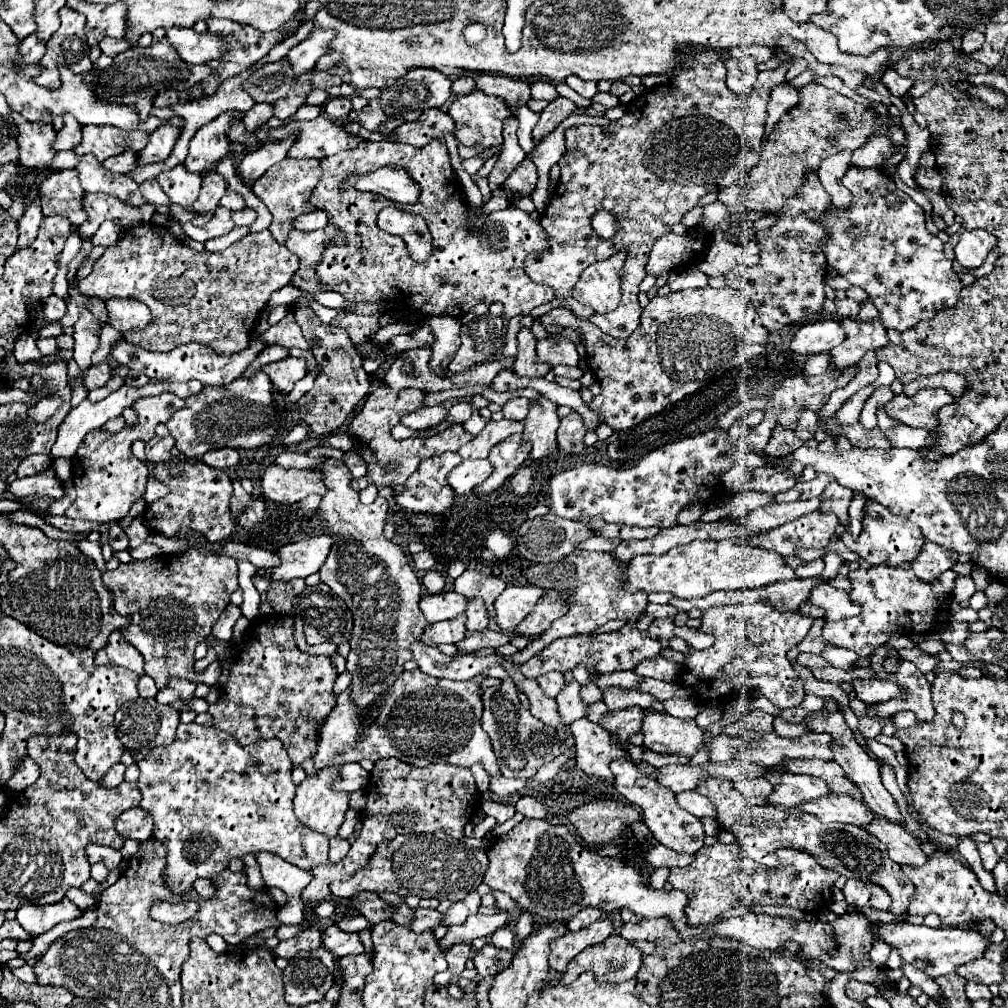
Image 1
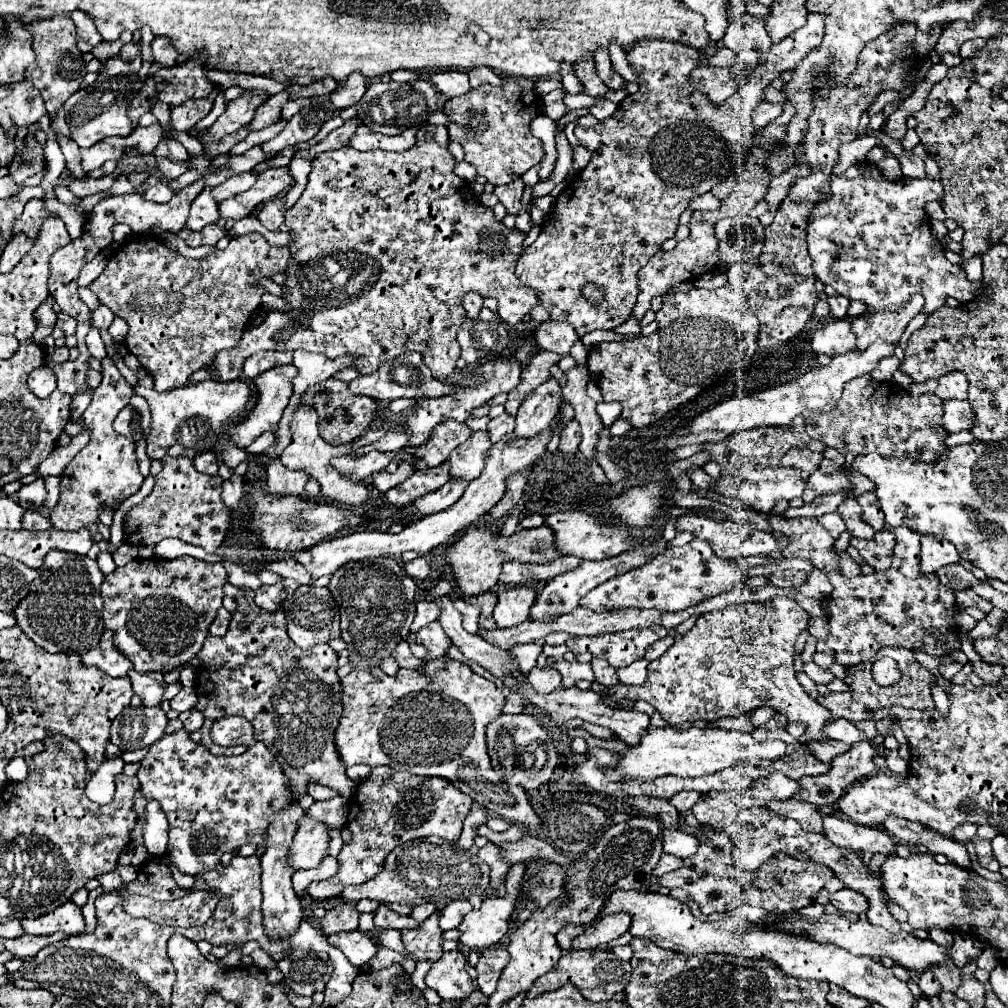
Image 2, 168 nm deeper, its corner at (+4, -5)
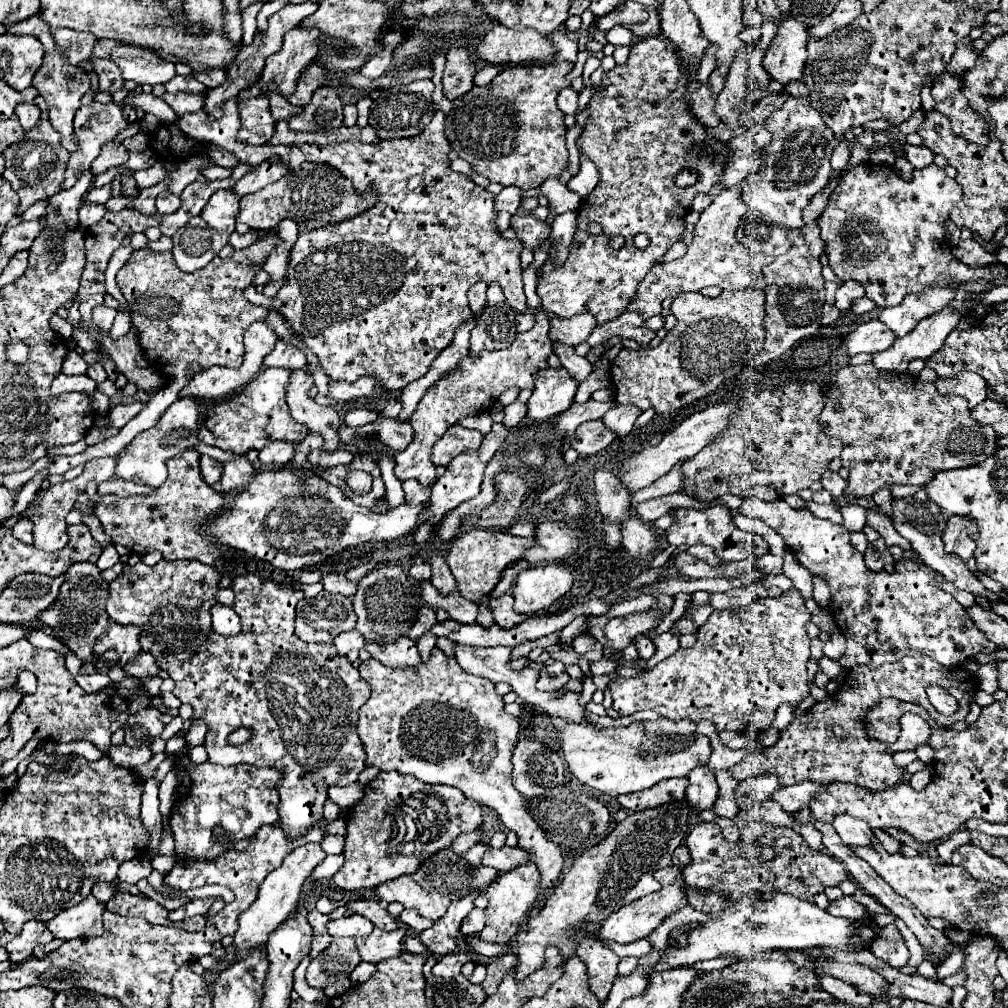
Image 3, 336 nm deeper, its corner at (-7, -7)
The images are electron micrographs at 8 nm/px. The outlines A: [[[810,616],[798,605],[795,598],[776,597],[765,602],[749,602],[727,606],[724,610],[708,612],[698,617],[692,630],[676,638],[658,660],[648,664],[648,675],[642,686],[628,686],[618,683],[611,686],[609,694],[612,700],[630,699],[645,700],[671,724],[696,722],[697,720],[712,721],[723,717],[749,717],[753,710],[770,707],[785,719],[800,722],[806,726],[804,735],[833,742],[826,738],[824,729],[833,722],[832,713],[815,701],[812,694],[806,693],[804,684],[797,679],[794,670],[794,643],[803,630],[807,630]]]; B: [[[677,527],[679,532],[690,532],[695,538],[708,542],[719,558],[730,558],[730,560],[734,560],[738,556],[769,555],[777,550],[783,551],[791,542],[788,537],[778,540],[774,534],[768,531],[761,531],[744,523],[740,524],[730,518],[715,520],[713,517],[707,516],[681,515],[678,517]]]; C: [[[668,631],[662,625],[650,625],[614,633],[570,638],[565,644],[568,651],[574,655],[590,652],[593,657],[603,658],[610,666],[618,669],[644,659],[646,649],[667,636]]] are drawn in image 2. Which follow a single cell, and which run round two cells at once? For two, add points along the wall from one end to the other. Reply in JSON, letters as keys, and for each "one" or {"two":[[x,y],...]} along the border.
{"A":"one","B":"one","C":"one"}

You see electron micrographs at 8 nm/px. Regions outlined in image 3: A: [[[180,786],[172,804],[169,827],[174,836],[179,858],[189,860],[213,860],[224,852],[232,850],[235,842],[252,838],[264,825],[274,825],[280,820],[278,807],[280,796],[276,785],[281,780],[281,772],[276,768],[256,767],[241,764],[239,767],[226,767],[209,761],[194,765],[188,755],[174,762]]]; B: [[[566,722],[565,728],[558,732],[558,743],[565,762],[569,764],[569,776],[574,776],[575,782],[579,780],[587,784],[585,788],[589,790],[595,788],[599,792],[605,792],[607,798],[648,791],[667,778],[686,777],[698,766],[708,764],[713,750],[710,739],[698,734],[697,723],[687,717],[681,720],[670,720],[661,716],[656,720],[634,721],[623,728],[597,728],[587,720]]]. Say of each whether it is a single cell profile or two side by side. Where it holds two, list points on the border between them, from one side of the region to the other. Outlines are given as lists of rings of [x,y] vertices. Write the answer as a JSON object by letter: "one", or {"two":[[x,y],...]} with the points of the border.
{"A":"one","B":"one"}

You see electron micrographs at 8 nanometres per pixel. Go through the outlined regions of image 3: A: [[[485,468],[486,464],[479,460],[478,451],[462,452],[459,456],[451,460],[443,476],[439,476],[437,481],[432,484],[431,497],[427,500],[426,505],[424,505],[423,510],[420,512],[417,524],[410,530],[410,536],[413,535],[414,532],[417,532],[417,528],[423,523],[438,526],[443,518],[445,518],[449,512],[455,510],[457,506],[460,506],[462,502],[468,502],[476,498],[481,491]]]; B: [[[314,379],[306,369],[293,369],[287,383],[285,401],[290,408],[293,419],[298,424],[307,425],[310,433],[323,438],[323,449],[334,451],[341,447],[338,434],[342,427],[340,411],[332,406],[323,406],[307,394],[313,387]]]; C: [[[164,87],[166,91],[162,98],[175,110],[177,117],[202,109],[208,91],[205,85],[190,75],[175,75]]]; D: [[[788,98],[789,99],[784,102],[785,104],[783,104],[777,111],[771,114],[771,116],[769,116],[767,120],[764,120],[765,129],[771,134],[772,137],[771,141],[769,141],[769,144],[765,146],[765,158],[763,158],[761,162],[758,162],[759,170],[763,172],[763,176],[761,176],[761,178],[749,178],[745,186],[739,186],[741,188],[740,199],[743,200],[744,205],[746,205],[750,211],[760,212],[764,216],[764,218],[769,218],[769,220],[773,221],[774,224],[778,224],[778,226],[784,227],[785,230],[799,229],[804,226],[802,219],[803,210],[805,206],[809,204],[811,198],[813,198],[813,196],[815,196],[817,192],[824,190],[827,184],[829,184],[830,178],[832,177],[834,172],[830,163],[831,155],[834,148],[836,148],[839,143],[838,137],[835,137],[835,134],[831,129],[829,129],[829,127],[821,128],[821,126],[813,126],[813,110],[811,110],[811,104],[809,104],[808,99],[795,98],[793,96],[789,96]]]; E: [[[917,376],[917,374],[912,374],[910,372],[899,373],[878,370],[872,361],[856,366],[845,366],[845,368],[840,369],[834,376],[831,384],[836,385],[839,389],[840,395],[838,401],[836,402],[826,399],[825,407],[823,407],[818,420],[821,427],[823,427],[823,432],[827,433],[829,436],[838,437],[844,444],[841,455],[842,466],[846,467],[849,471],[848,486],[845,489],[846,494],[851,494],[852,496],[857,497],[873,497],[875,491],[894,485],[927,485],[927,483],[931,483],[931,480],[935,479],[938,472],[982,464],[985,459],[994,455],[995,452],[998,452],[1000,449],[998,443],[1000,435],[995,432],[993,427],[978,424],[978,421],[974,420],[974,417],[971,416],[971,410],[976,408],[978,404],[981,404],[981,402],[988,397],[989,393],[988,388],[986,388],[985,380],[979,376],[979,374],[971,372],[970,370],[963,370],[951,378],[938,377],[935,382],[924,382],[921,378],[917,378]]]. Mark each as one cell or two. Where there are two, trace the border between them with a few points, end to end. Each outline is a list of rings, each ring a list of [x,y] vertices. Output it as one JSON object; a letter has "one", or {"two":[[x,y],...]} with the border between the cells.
{"A":"one","B":"one","C":{"two":[[165,91],[185,91],[205,92]]},"D":"one","E":{"two":[[934,382],[941,394],[955,393],[961,395],[972,408]]}}

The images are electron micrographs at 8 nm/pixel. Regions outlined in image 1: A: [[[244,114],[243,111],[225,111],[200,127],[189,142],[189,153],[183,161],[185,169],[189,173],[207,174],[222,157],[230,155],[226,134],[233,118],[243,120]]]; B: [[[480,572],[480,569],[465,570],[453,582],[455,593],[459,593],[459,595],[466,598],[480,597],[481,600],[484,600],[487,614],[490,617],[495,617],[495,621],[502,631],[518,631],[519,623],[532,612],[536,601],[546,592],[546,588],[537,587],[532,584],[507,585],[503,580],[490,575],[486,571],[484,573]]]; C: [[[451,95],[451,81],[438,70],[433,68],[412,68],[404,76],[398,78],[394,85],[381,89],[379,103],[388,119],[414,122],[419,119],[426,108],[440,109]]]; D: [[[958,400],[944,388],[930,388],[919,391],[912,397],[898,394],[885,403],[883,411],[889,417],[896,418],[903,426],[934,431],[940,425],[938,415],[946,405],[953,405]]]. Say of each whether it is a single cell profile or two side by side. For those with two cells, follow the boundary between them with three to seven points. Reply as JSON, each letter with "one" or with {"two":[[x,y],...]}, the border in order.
{"A":"one","B":{"two":[[507,585],[493,601],[494,616]]},"C":"one","D":"one"}

